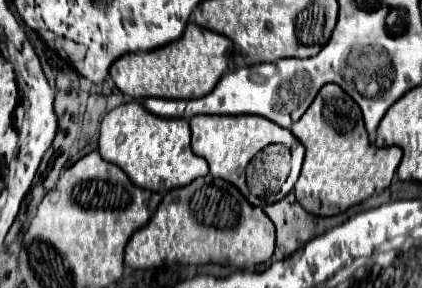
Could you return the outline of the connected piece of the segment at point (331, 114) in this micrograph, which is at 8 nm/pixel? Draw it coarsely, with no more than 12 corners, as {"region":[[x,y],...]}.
{"region":[[325,85],[291,127],[295,197],[311,215],[387,189],[403,151],[371,144],[355,101]]}

